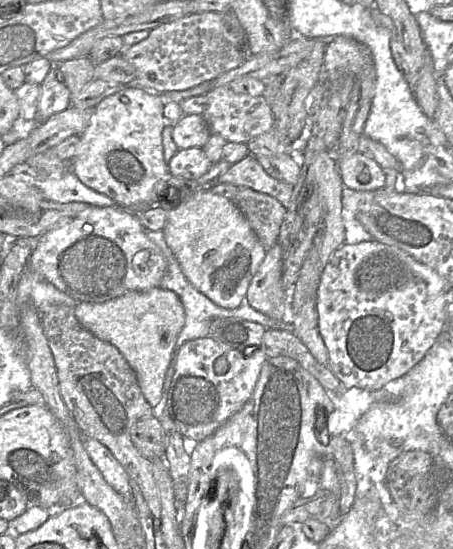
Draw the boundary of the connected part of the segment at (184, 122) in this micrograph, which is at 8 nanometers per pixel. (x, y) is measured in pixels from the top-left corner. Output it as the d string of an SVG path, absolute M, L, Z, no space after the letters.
M203 115L182 117L173 125L172 139L179 149L202 148L211 136Z

